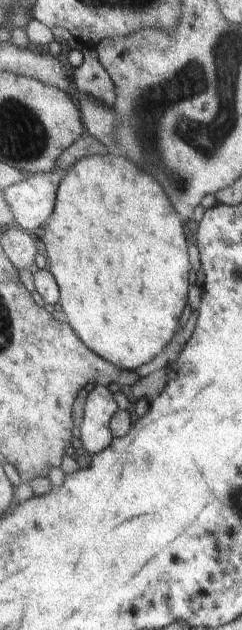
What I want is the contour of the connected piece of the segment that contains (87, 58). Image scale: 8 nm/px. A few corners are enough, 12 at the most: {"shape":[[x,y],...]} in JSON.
{"shape":[[80,45],[84,62],[74,70],[81,93],[112,109],[117,86],[94,45]]}

